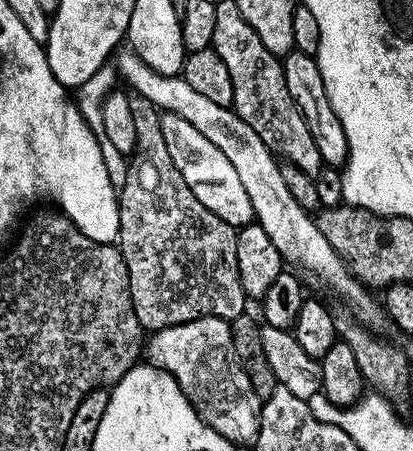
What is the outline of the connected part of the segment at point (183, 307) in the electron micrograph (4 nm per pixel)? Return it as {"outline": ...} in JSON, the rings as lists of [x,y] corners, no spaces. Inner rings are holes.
{"outline":[[[130,91],[128,106],[136,132],[136,145],[127,166],[125,181],[117,194],[120,215],[118,248],[128,269],[130,296],[142,329],[153,333],[172,325],[199,320],[200,317],[220,317],[231,321],[245,314],[248,300],[240,285],[239,265],[236,262],[237,228],[216,217],[194,197],[192,189],[186,185],[170,158],[162,135],[161,114],[152,101]]]}

